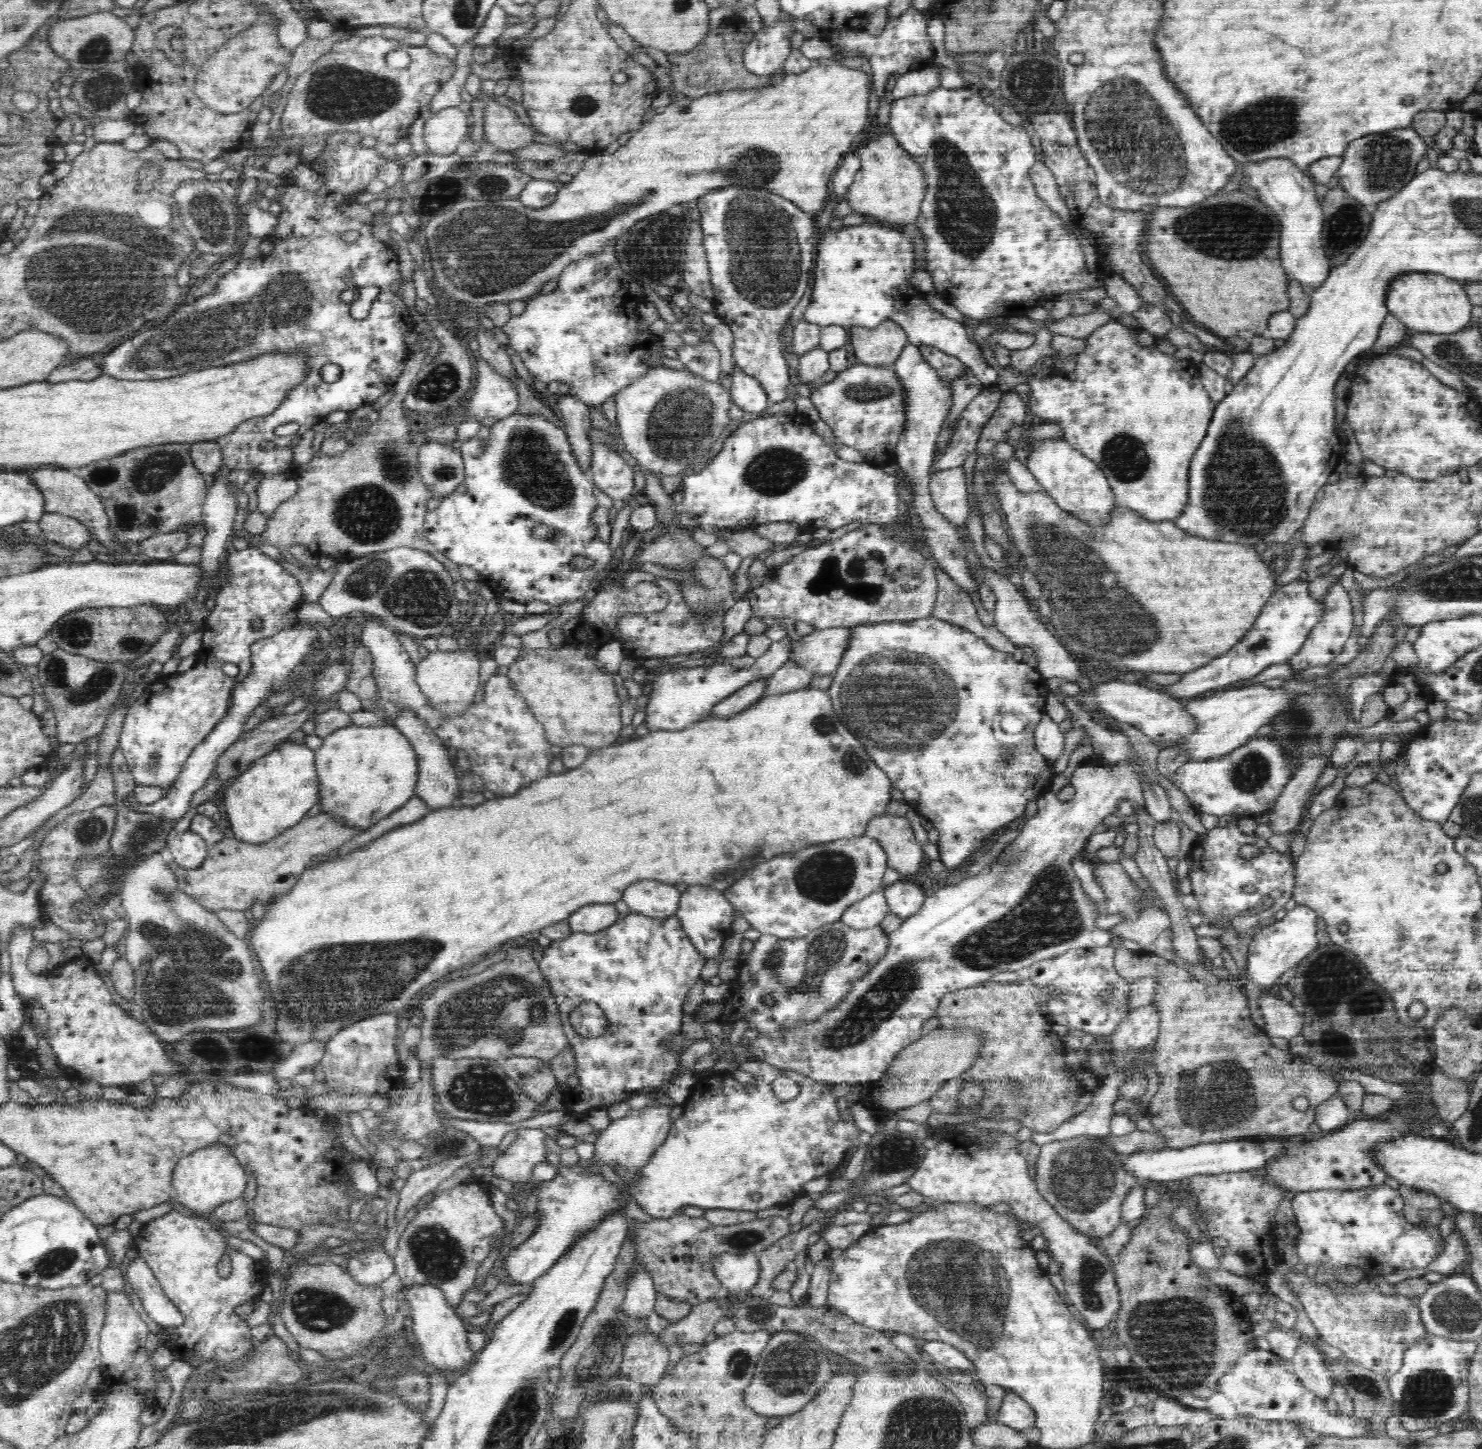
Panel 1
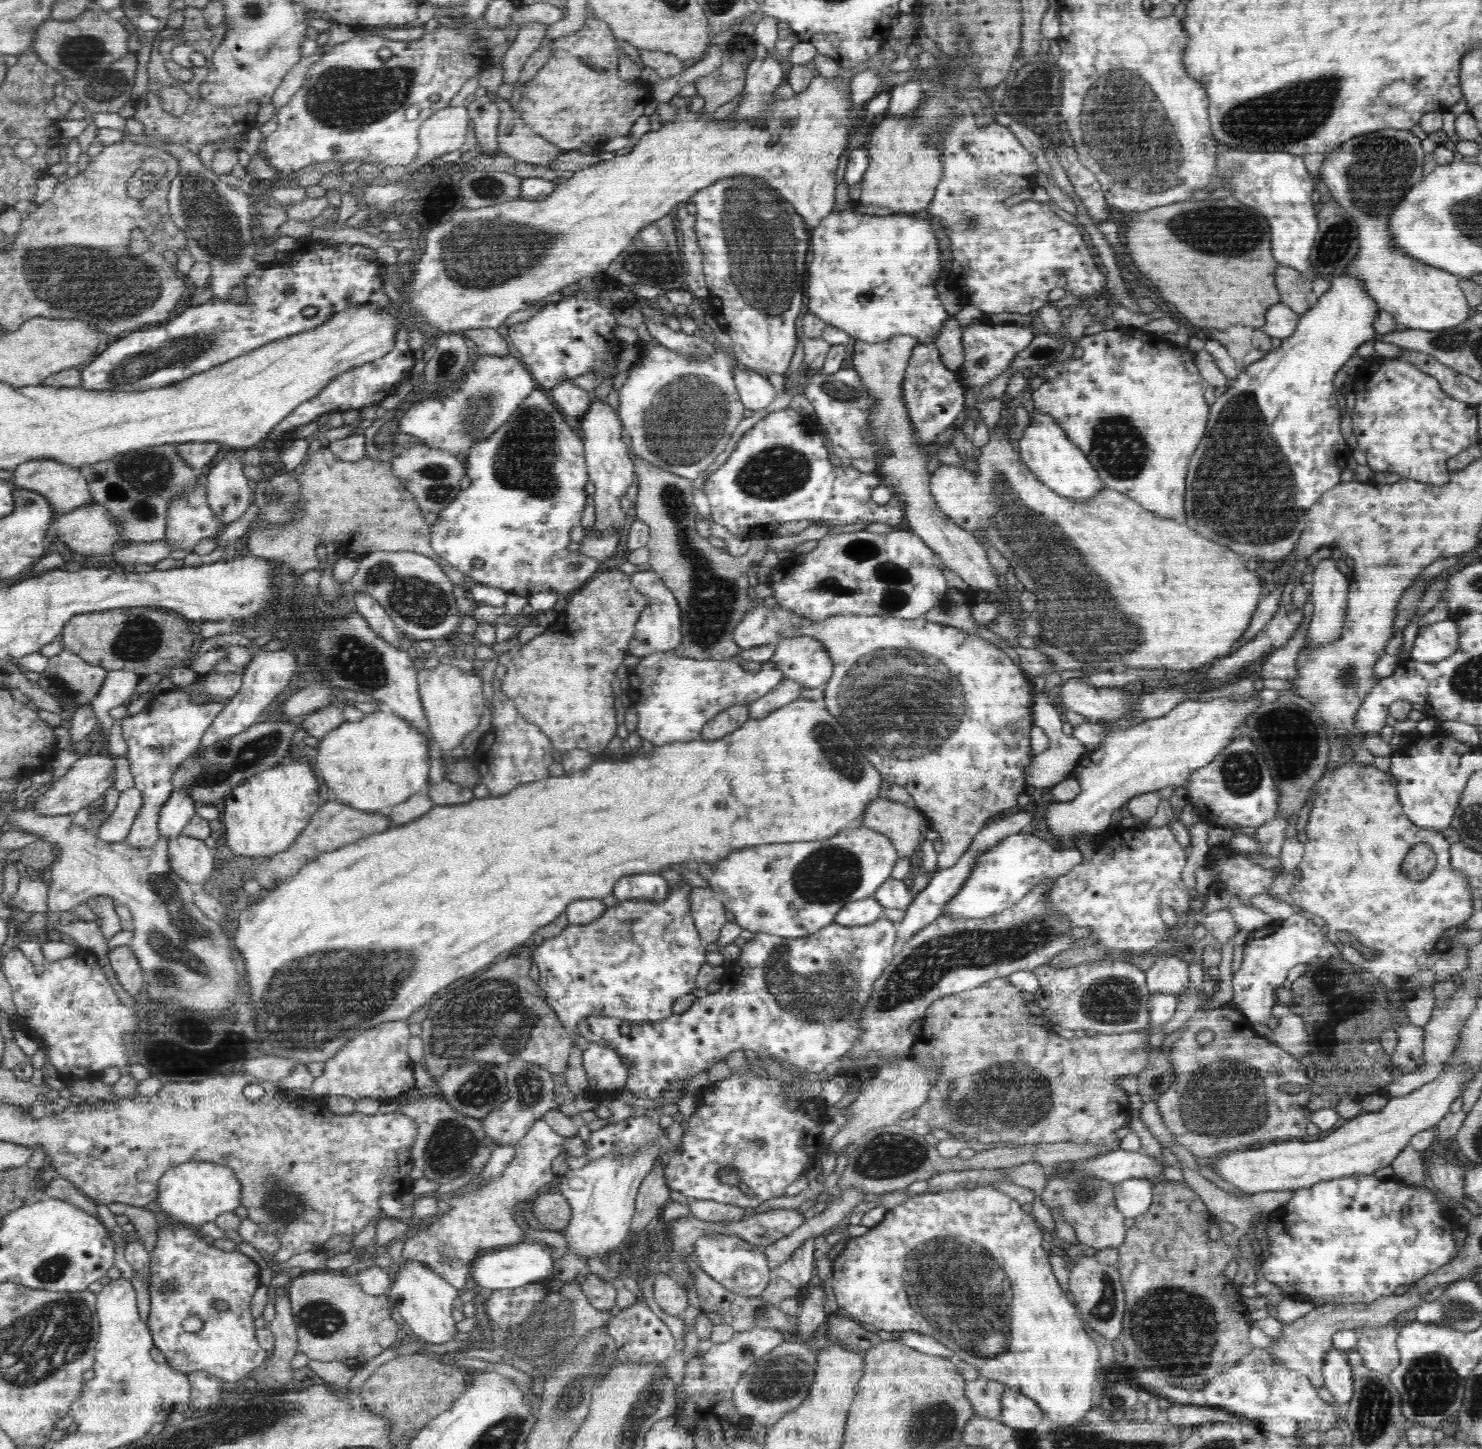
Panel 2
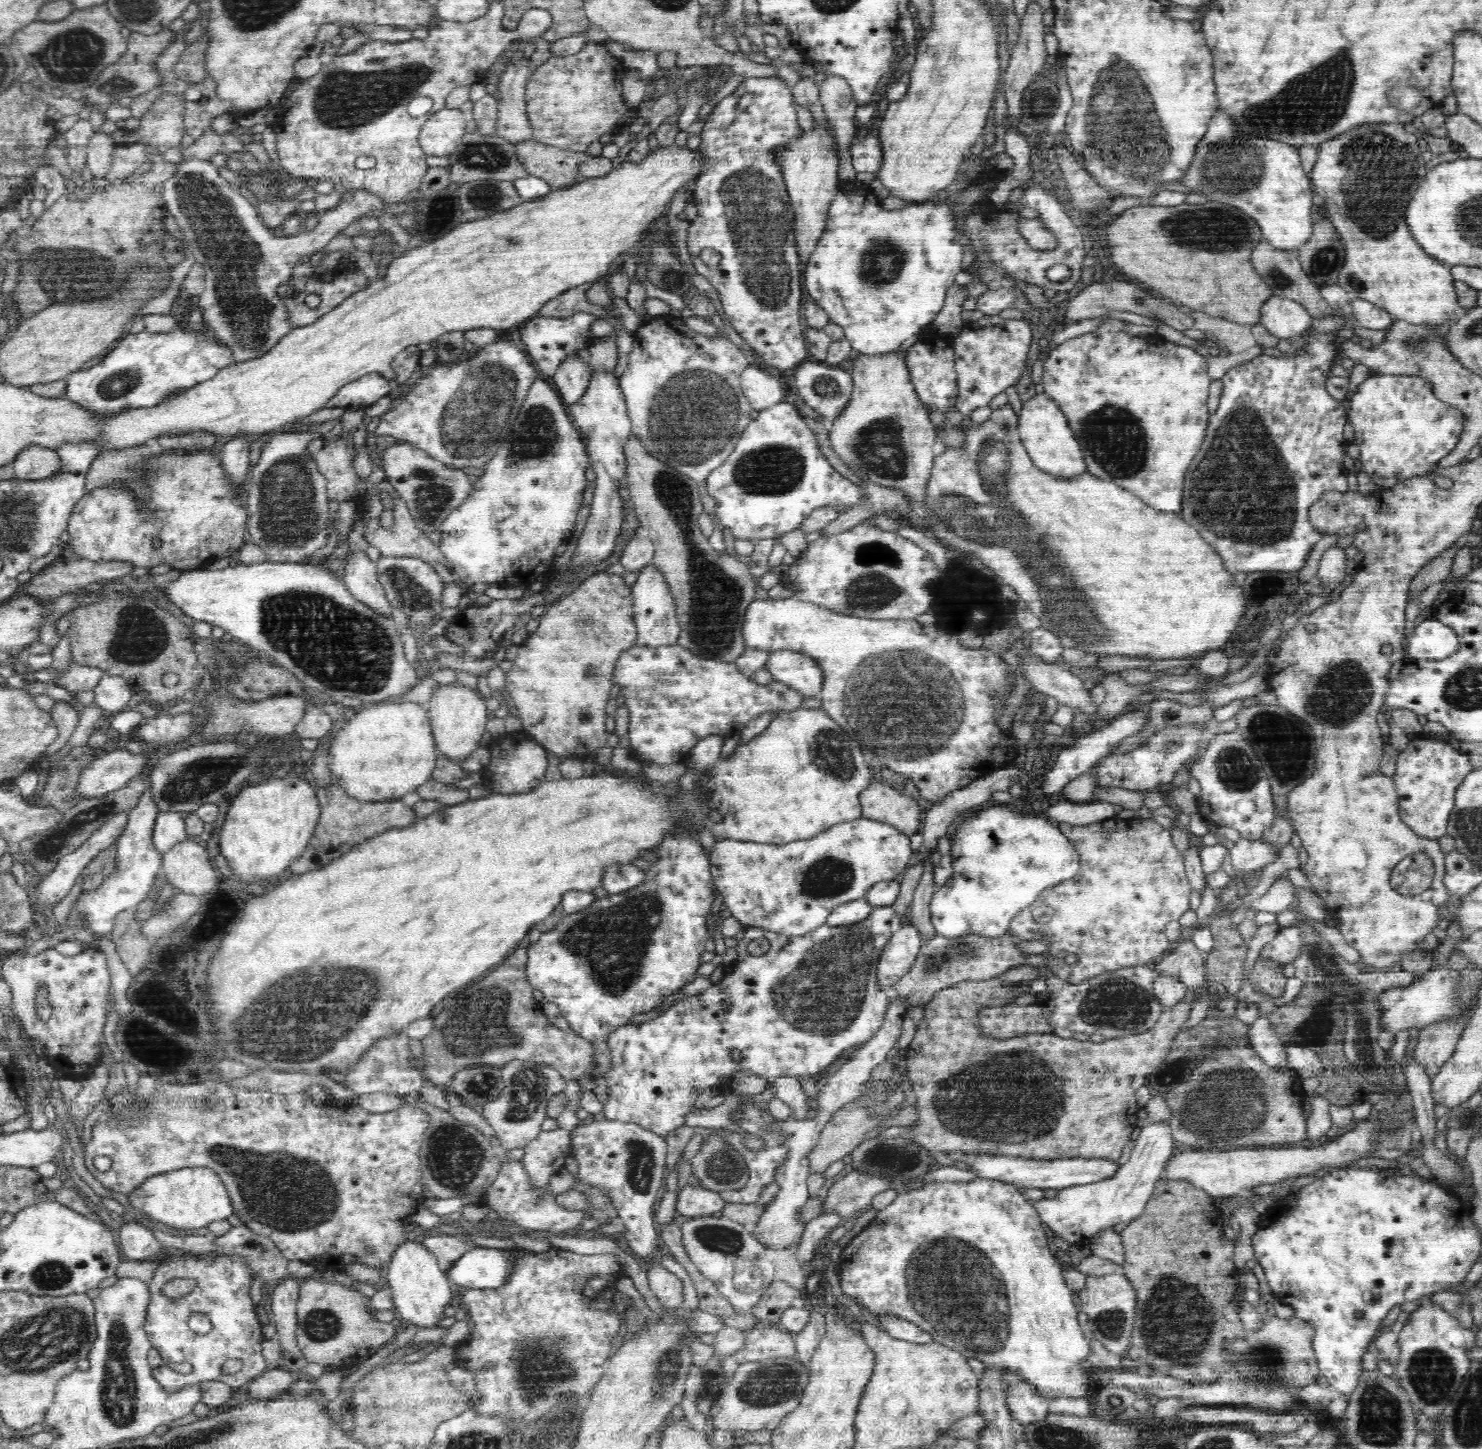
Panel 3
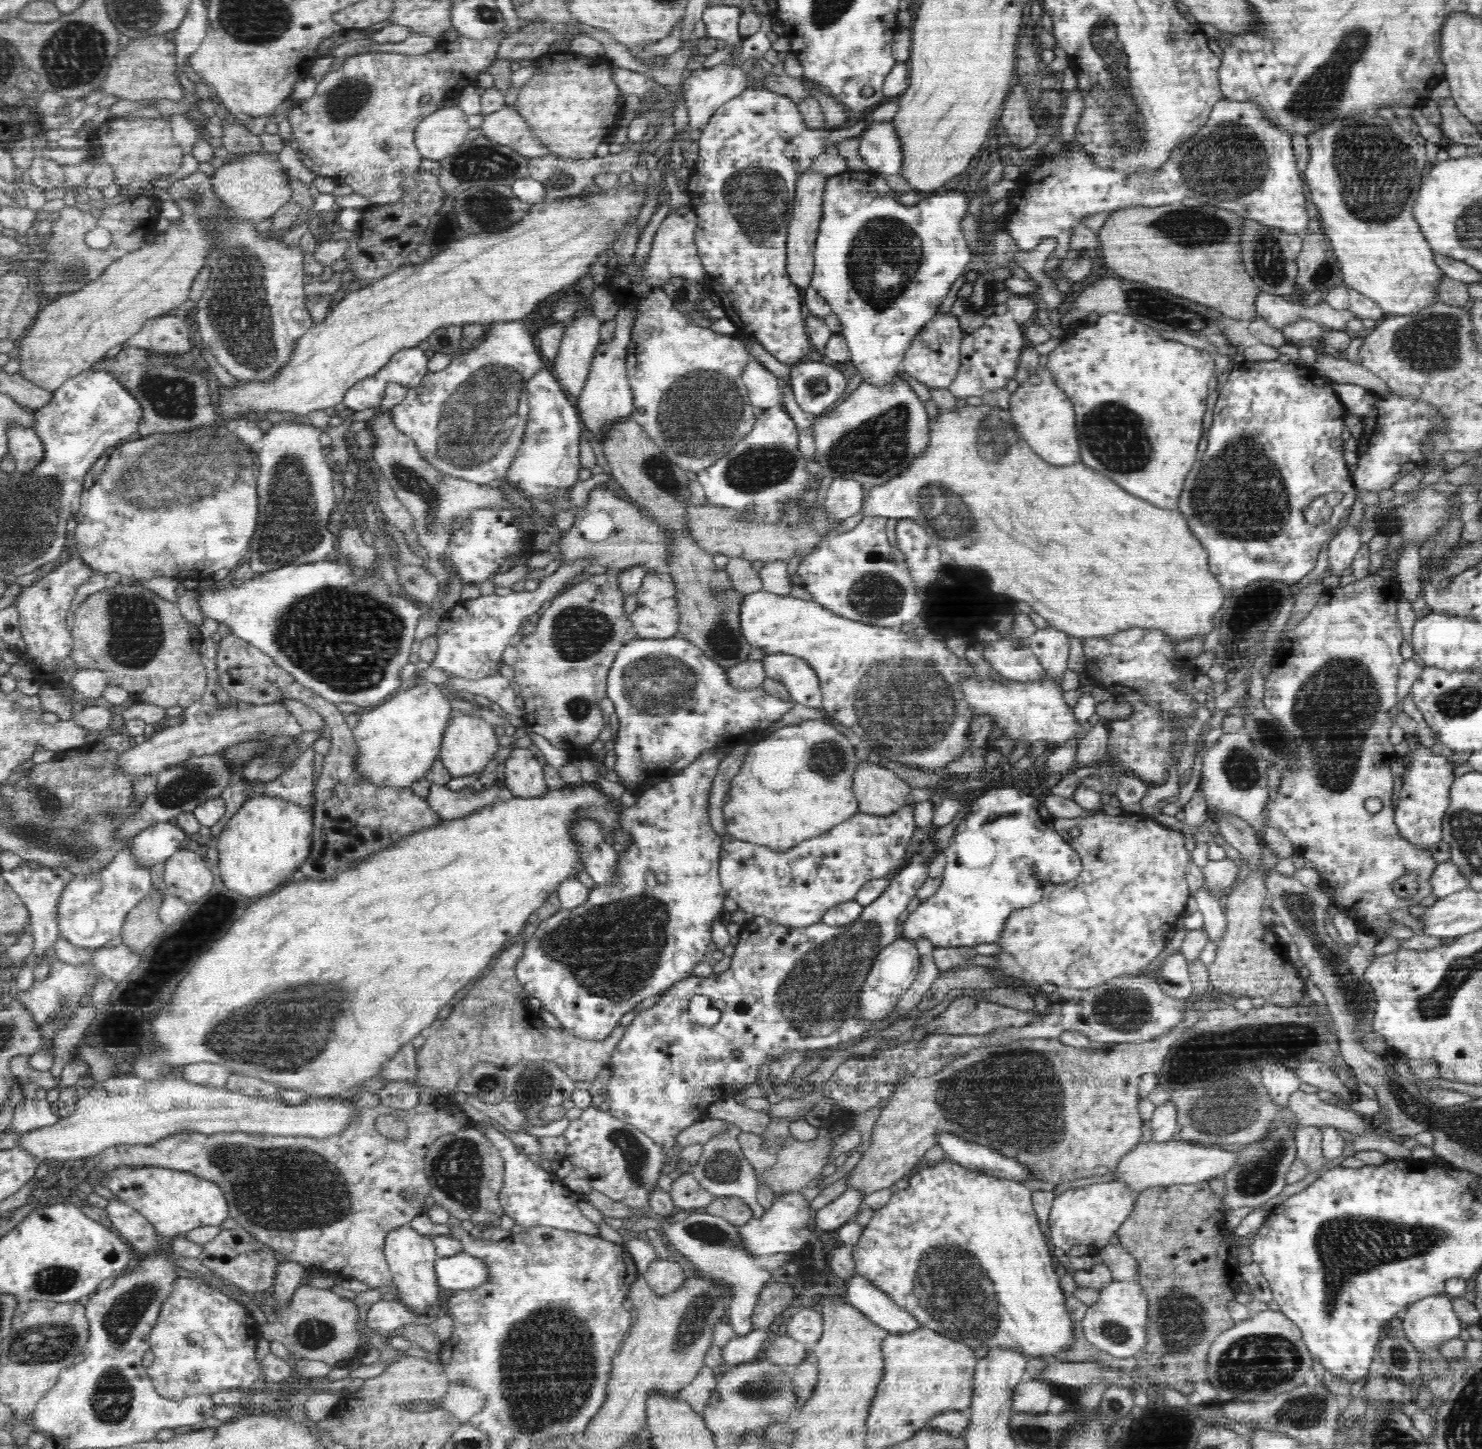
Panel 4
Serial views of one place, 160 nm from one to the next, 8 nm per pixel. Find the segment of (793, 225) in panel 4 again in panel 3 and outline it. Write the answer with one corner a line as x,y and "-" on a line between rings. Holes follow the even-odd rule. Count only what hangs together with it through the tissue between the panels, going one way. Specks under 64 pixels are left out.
818,126
814,131
800,132
796,140
788,140
788,144
782,144
773,154
776,163
780,163
780,172
795,212
795,245
799,249
800,264
805,267
826,228
828,209
839,187
838,157
832,146
832,136

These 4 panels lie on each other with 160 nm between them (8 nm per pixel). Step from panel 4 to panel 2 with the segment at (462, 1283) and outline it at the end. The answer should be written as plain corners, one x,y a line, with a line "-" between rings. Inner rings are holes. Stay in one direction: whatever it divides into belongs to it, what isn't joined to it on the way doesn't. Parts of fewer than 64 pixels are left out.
518,1243
517,1245
497,1248
485,1252
479,1259
472,1260
471,1273
473,1282
488,1290
504,1290
523,1287
524,1285
542,1281
552,1275
553,1262
547,1251
548,1244

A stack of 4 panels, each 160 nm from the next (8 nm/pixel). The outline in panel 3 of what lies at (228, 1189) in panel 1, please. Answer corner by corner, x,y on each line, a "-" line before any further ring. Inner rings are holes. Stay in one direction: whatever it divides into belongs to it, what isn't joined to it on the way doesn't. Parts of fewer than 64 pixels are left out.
204,1166
181,1168
153,1176
135,1191
129,1192
126,1198
132,1208
142,1210
154,1221
174,1229
200,1229
234,1214
231,1197
218,1173

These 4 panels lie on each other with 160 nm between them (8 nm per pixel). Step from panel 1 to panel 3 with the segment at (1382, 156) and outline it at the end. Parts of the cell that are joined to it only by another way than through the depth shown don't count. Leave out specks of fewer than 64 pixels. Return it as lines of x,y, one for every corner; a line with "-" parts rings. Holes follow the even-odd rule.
1374,123
1351,128
1344,136
1316,146
1318,158
1309,177
1312,191
1325,199
1322,207
1325,217
1329,218
1339,232
1339,239
1345,248
1346,260
1339,272
1339,285
1349,292
1352,299
1366,300
1393,314
1395,320
1440,326
1457,320
1456,307
1459,303
1454,285
1455,277
1449,266
1424,252
1408,232
1408,224
1404,224
1408,200
1412,200
1415,188
1418,188
1428,172
1417,140
1416,135
1406,132
1400,124

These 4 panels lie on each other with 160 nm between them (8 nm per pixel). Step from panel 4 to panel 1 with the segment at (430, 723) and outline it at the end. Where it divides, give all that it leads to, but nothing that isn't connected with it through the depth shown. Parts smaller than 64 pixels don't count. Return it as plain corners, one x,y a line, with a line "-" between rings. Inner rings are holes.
386,723
385,726
357,726
352,724
331,732
323,740
322,746
315,750
315,769
317,770
319,782
317,803
321,806
320,812
322,814
332,814
332,820
334,820
334,822
340,822
342,826
356,827
356,830
358,831
366,831
368,827
379,823
385,816
390,815
391,812
402,807
408,800
416,796
416,786
418,784
418,759
416,759
416,753
414,752
412,744
409,743
408,738
406,738
406,736
402,734
402,731
394,724

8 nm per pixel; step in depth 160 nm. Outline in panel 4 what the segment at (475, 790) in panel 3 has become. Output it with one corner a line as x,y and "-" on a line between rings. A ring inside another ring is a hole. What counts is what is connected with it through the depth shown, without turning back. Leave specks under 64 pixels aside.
516,748
510,752
502,783
514,797
542,796
549,791
543,765
527,748

